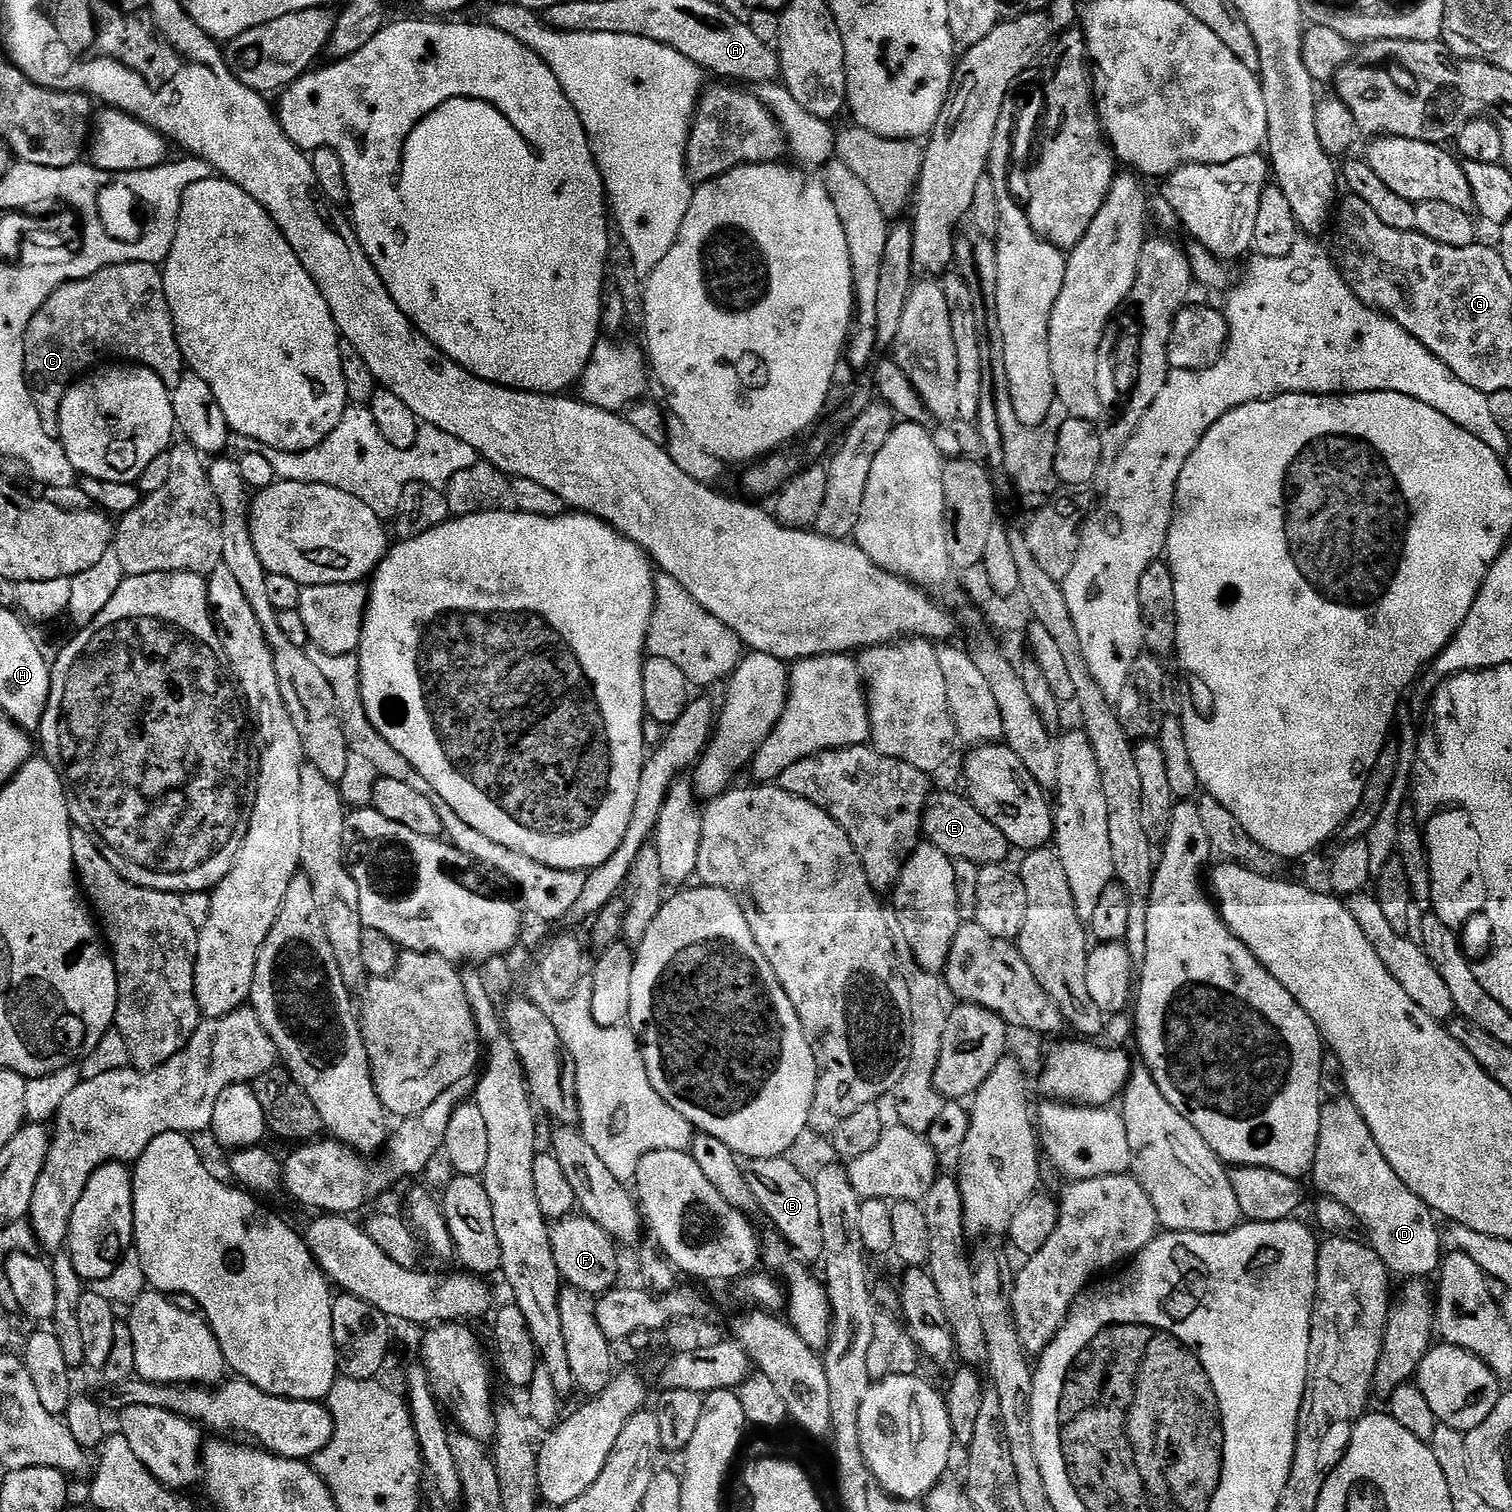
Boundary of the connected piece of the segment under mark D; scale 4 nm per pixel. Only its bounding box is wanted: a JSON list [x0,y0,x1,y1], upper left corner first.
[1310,1098,1442,1278]

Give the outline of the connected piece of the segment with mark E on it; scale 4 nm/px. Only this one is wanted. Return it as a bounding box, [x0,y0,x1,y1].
[922,792,1010,865]

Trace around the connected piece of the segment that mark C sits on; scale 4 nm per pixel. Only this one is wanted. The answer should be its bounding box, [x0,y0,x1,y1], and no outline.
[24,262,186,437]

